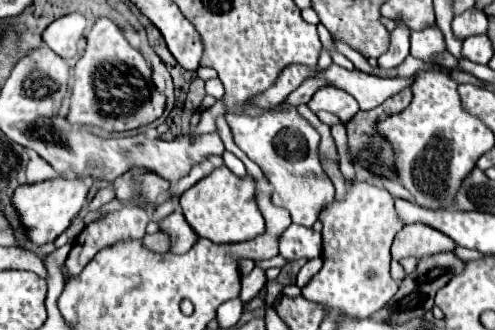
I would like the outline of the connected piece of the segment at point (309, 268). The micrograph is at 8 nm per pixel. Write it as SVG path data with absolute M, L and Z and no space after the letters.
M317 257L309 260L299 271L296 278L296 285L299 288L304 287L306 283L313 277L314 274L318 273L322 268L322 258Z

